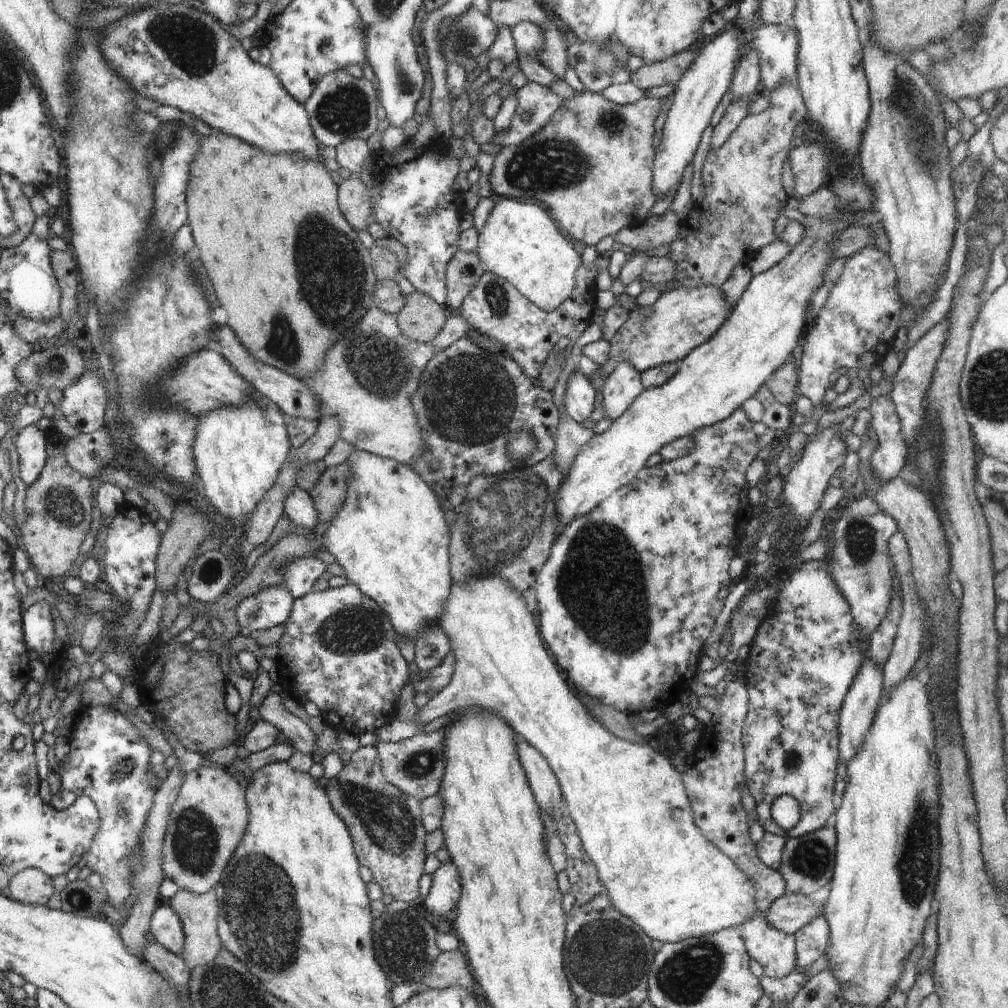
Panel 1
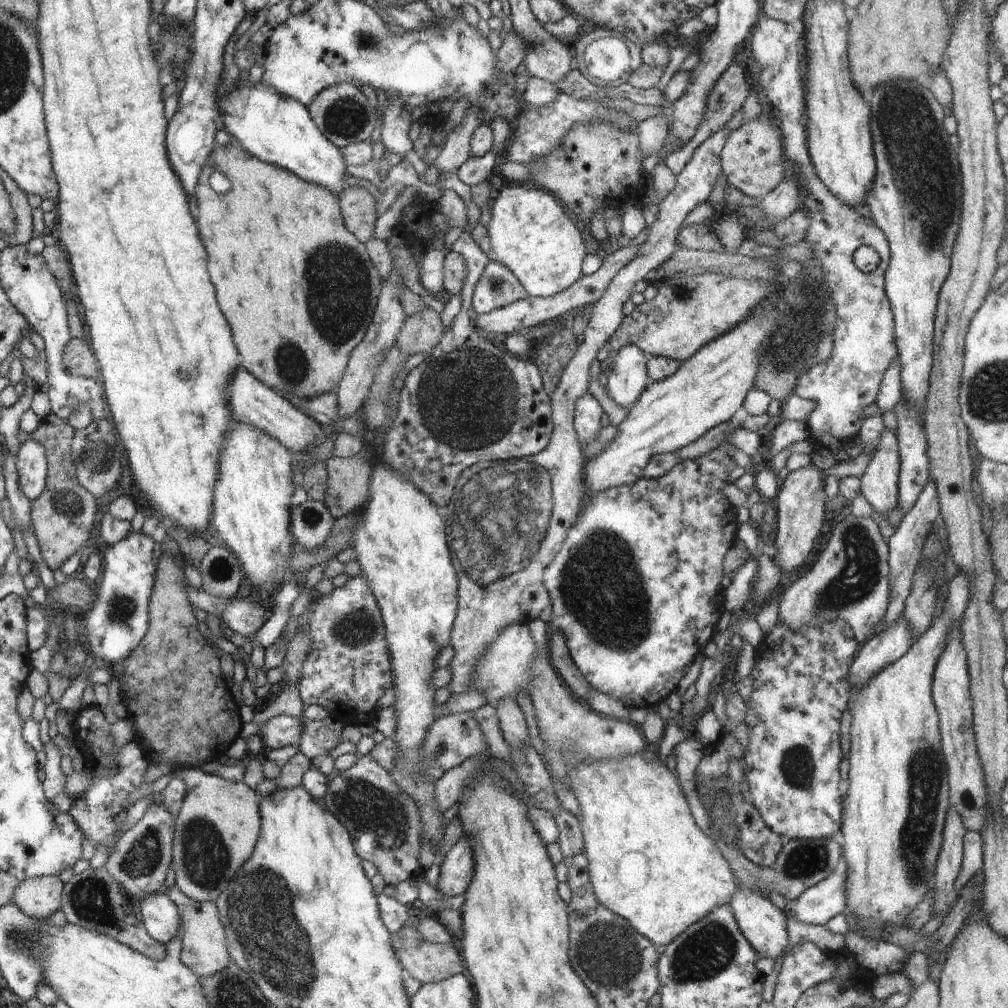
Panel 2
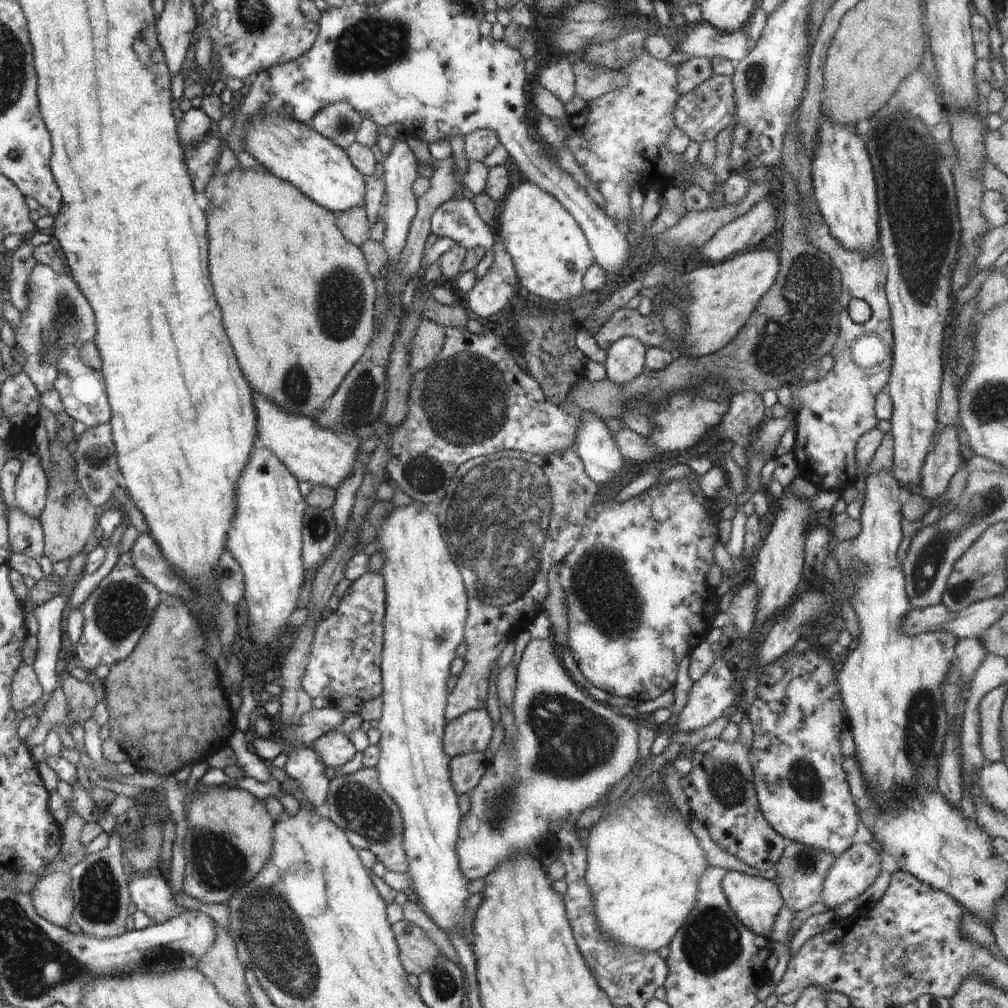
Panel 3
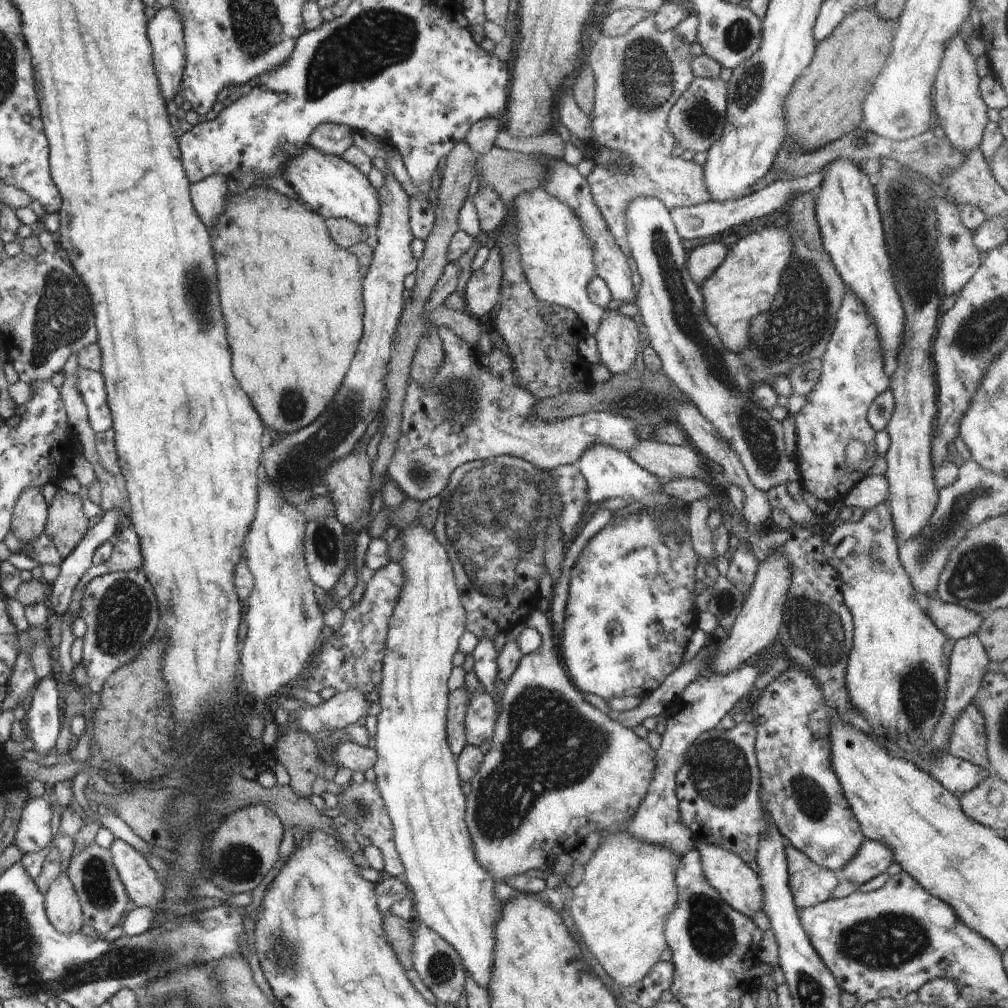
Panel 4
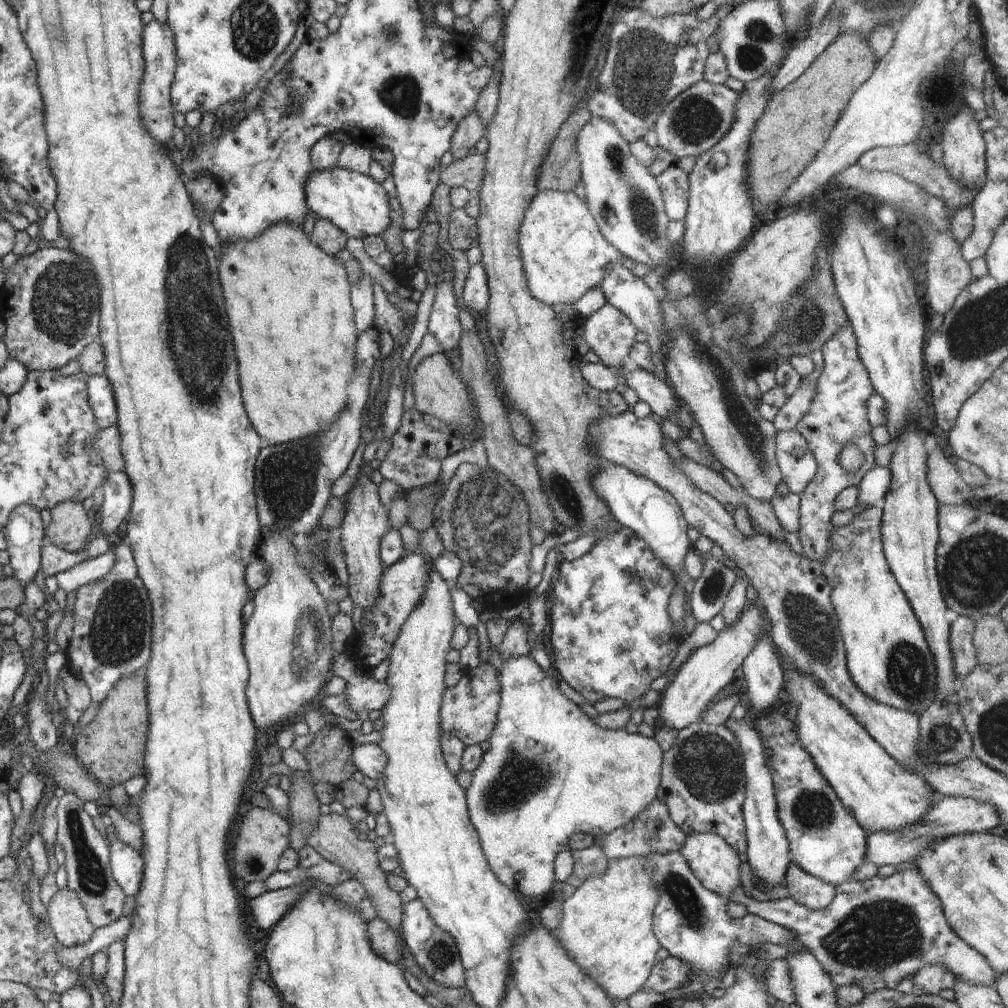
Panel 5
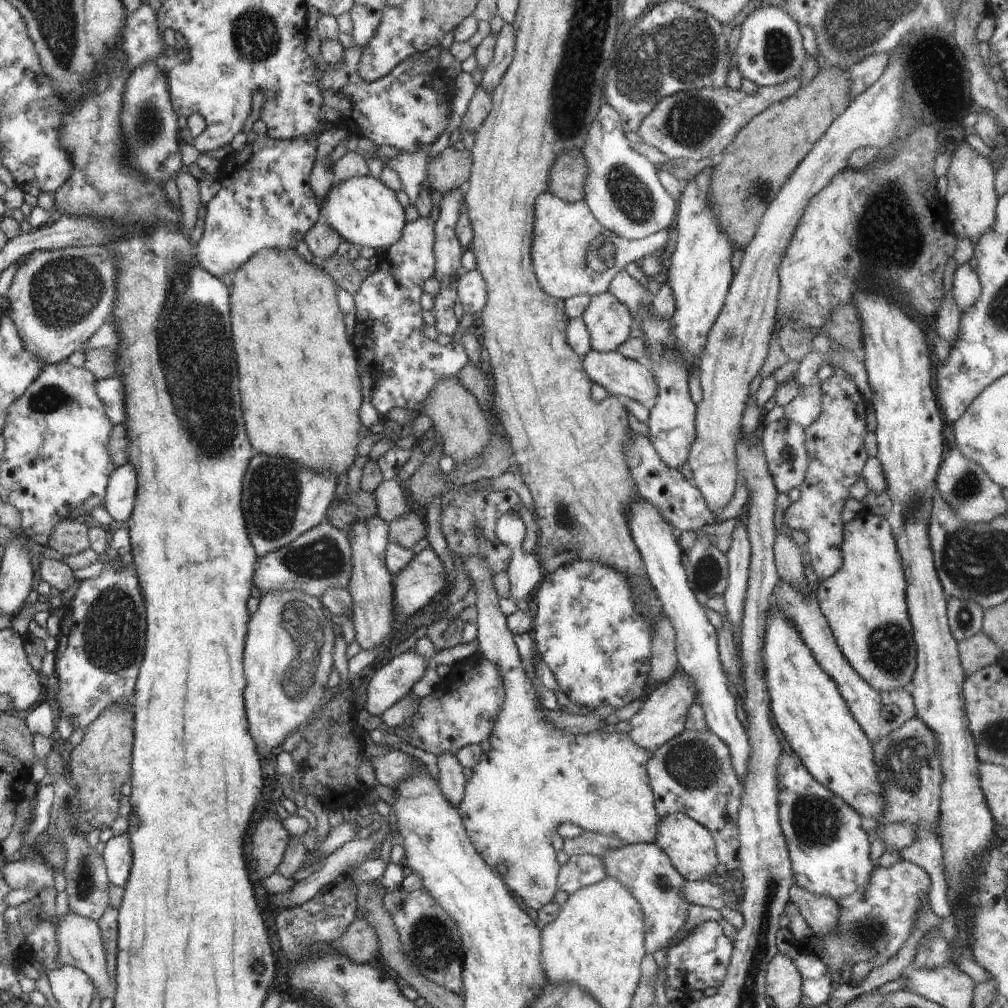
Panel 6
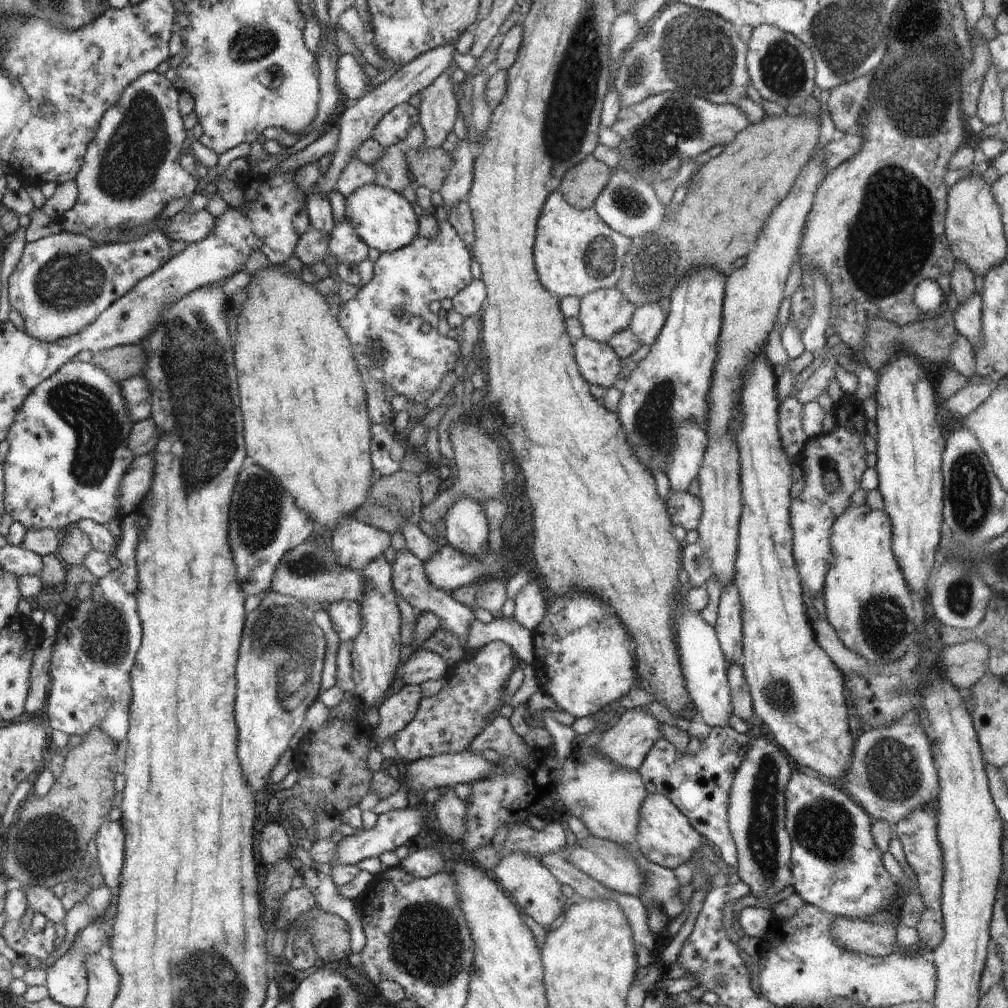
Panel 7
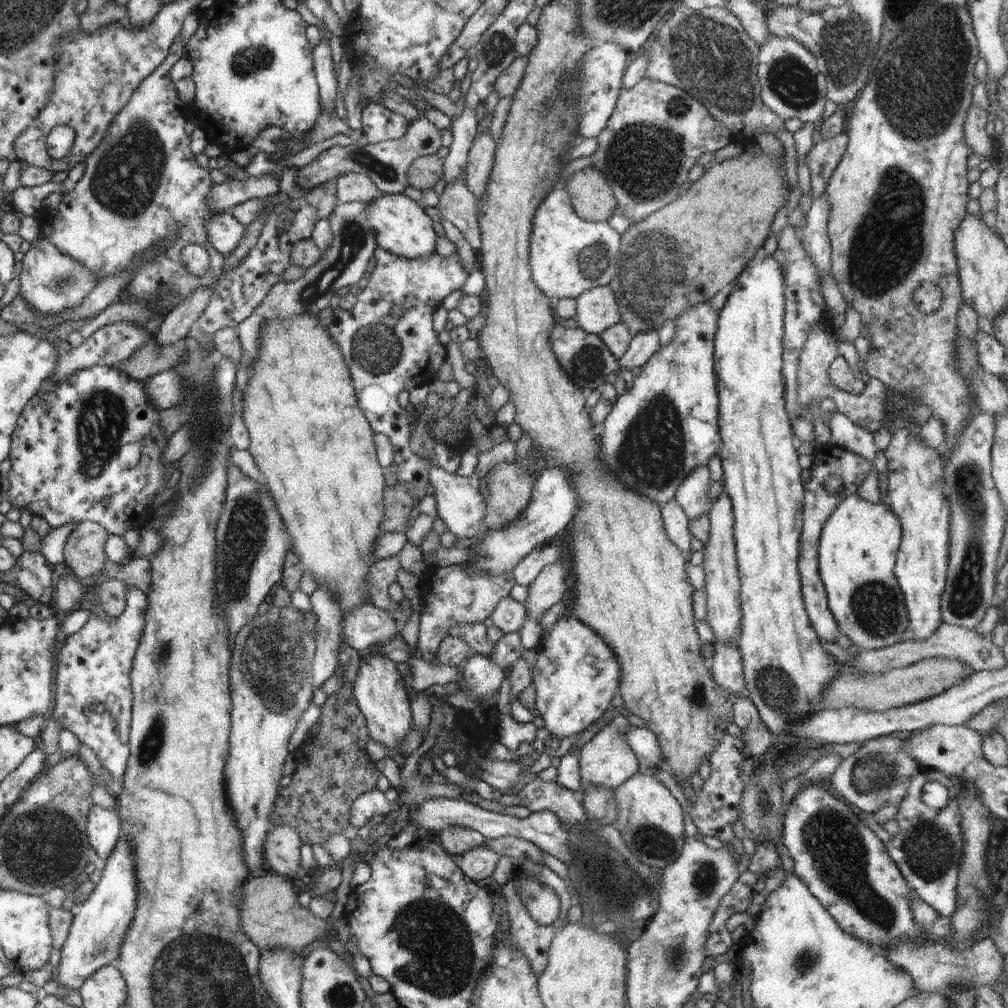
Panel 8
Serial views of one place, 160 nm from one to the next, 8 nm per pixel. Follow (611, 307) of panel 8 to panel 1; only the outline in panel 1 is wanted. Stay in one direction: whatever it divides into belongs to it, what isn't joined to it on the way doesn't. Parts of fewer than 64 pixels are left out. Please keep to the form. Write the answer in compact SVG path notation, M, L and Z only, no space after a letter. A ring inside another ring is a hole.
M619 362L605 379L602 392L602 408L606 419L620 418L633 400L645 389L641 374L629 362Z

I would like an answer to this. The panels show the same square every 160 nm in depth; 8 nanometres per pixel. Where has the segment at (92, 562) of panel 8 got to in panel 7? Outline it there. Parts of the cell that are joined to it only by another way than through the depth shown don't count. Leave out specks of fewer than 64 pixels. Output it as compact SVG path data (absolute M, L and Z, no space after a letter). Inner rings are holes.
M76 526L64 530L59 539L57 556L63 564L83 564L86 555L93 550L89 536Z

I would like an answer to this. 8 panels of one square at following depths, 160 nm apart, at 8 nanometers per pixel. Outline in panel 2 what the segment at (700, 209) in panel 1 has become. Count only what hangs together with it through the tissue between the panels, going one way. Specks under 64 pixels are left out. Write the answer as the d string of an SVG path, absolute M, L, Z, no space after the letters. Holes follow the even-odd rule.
M760 113L757 117L744 121L727 136L720 153L722 173L726 176L727 184L742 194L759 200L769 195L785 179L784 154L779 126L774 124L770 116Z

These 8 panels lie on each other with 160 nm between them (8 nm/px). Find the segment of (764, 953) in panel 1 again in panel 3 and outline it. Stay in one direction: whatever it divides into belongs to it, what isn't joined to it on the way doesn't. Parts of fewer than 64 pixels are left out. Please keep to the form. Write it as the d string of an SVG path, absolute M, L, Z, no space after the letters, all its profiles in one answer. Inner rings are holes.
M727 870L725 877L721 880L721 887L736 918L750 932L770 941L773 924L777 919L780 909L785 905L776 883L762 877L748 876L740 872Z

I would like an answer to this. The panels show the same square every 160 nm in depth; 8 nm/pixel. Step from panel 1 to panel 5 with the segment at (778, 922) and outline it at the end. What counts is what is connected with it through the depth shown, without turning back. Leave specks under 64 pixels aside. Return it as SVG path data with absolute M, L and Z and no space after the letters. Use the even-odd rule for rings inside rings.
M943 797L934 800L931 811L911 827L906 827L901 831L876 831L868 834L863 863L873 864L878 869L885 864L896 866L902 862L912 862L918 851L923 850L925 844L933 843L936 839L962 833L988 832L999 824L1002 824L999 812L992 803L980 802L966 797Z

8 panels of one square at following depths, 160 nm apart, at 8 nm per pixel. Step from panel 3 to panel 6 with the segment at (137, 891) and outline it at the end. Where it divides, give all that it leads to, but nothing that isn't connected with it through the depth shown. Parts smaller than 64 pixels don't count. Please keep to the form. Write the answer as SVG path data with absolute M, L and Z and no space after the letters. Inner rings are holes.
M114 834L108 842L101 844L99 851L110 883L124 888L128 884L132 867L132 850L128 834Z

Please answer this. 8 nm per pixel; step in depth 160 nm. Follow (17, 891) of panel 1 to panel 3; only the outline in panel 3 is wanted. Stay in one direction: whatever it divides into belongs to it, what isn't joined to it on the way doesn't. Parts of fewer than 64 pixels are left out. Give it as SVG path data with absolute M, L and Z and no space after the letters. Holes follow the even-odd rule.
M69 874L42 875L28 894L31 896L36 912L44 920L64 928L72 921L76 904Z

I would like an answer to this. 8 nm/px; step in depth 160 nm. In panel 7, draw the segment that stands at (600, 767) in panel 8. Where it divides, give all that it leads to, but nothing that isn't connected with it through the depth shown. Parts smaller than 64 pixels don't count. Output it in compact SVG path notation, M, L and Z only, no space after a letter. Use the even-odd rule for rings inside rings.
M645 706L628 709L622 714L617 724L605 732L602 740L594 747L594 753L605 759L610 759L621 767L636 771L642 766L652 745L663 738L660 724L661 722L650 714Z

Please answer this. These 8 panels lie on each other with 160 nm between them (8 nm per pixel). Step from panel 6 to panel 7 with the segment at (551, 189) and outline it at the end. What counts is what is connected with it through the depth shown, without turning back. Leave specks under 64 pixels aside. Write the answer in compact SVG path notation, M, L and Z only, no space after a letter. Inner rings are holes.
M588 155L563 174L559 191L574 208L590 208L606 186L609 172L610 167L606 163Z

